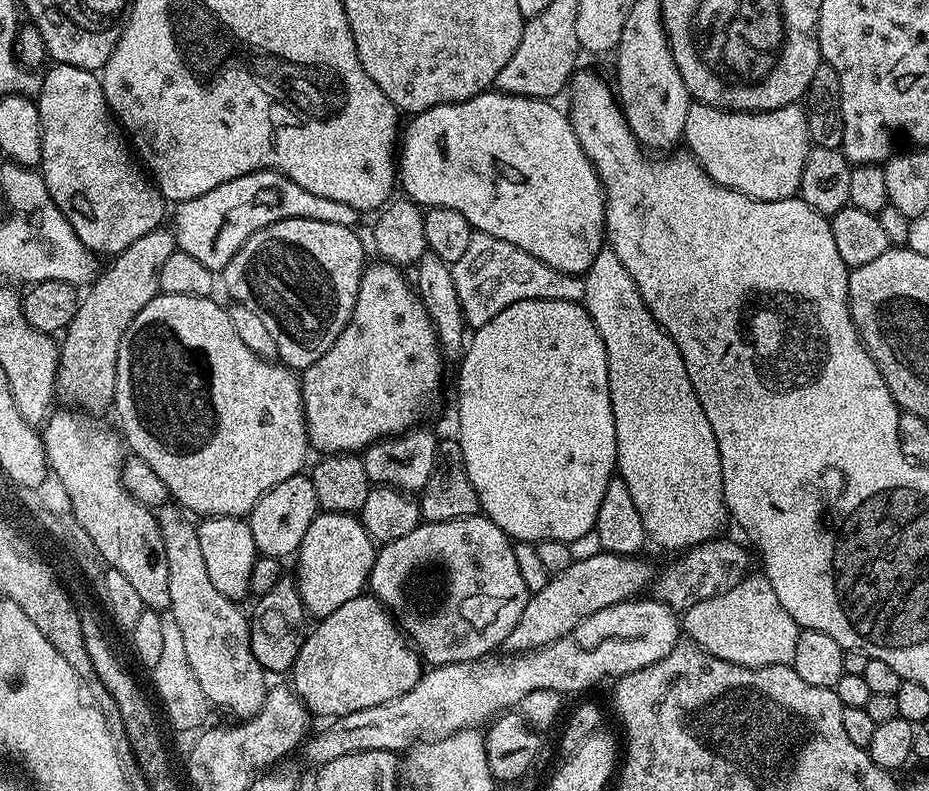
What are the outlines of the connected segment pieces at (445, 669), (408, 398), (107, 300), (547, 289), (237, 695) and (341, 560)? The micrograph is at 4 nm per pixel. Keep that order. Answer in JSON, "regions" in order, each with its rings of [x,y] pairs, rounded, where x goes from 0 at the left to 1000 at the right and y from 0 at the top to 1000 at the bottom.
{"regions":[[[[679,756],[661,766],[652,766],[632,779],[621,794],[614,796],[614,802],[601,807],[595,814],[590,814],[587,819],[575,819],[551,827],[548,834],[534,834],[526,845],[521,841],[520,833],[498,834],[495,839],[471,839],[462,843],[453,853],[452,861],[437,877],[420,887],[407,887],[407,893],[394,893],[394,898],[381,898],[381,903],[361,906],[354,914],[357,917],[350,925],[342,927],[340,932],[337,929],[326,942],[325,952],[327,951],[329,960],[340,961],[341,967],[360,963],[360,958],[368,958],[368,953],[381,953],[390,948],[416,948],[431,953],[457,933],[485,930],[488,925],[493,925],[497,920],[517,918],[517,914],[520,917],[531,903],[559,891],[564,880],[575,872],[596,872],[604,877],[624,875],[628,870],[652,858],[653,855],[666,857],[682,847],[694,845],[712,834],[733,808],[734,784],[712,759],[689,757],[693,756]]],[[[397,332],[393,338],[385,377],[375,410],[364,422],[360,437],[342,453],[323,475],[323,503],[326,511],[330,555],[344,574],[388,574],[407,556],[421,554],[447,542],[448,536],[474,506],[474,484],[478,480],[478,455],[474,431],[465,416],[465,403],[448,373],[445,360],[427,335]]],[[[180,287],[153,296],[149,306],[140,306],[124,325],[116,340],[109,343],[87,378],[80,402],[67,421],[65,456],[60,469],[64,504],[95,523],[112,521],[122,515],[127,478],[127,442],[140,407],[172,369],[172,334],[191,319],[189,300]]],[[[511,292],[501,320],[484,338],[501,411],[508,417],[523,411],[529,402],[551,387],[553,382],[609,379],[623,383],[630,374],[628,350],[611,349],[597,343],[573,321],[522,293]]],[[[178,635],[171,638],[170,646],[168,647],[168,657],[172,661],[172,674],[174,675],[174,690],[179,690],[179,716],[181,717],[181,724],[183,726],[183,761],[181,769],[187,774],[187,780],[192,784],[193,795],[196,796],[197,810],[200,817],[200,827],[202,828],[203,842],[207,845],[209,857],[213,860],[213,866],[217,870],[221,882],[224,884],[225,891],[231,893],[233,890],[237,895],[247,895],[252,904],[258,905],[254,908],[266,908],[268,905],[276,905],[278,898],[282,898],[284,891],[284,884],[288,881],[290,866],[284,865],[286,858],[286,851],[281,845],[278,836],[273,832],[273,827],[269,822],[269,796],[267,795],[268,780],[263,779],[257,774],[255,765],[251,760],[244,759],[239,751],[235,751],[235,745],[230,742],[230,736],[226,736],[226,726],[222,722],[222,709],[217,705],[217,690],[213,685],[213,666],[210,661],[198,662],[199,649],[195,646],[188,636]]],[[[351,646],[341,650],[316,703],[316,732],[328,775],[333,780],[348,781],[360,776],[360,771],[377,761],[377,756],[389,752],[397,737],[406,702],[406,689],[382,651]]]]}

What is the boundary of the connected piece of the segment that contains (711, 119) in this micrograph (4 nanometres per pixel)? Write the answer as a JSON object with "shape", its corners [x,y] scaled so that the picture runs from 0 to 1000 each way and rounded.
{"shape":[[[742,130],[736,155],[735,181],[757,210],[758,219],[770,233],[803,245],[813,253],[851,253],[860,244],[863,215],[872,191],[870,161],[864,135],[860,130],[847,131],[828,142],[789,142],[763,131]]]}

